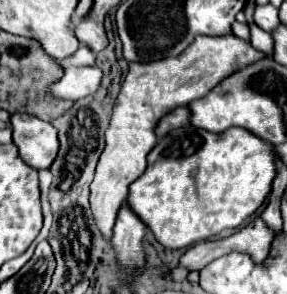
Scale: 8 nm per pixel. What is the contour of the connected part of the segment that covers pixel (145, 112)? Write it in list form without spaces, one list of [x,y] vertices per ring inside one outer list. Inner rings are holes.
[[[229,33],[229,35],[219,35],[219,37],[199,35],[179,57],[161,59],[159,63],[131,63],[129,65],[129,73],[115,101],[111,125],[105,133],[107,145],[99,157],[97,173],[91,183],[91,211],[105,239],[111,239],[115,215],[121,203],[127,199],[129,185],[137,177],[143,175],[147,167],[145,157],[157,145],[155,127],[159,119],[171,113],[175,107],[189,105],[191,101],[205,97],[221,79],[265,57],[267,55],[253,49],[249,41],[243,41],[235,37],[233,33]]]

